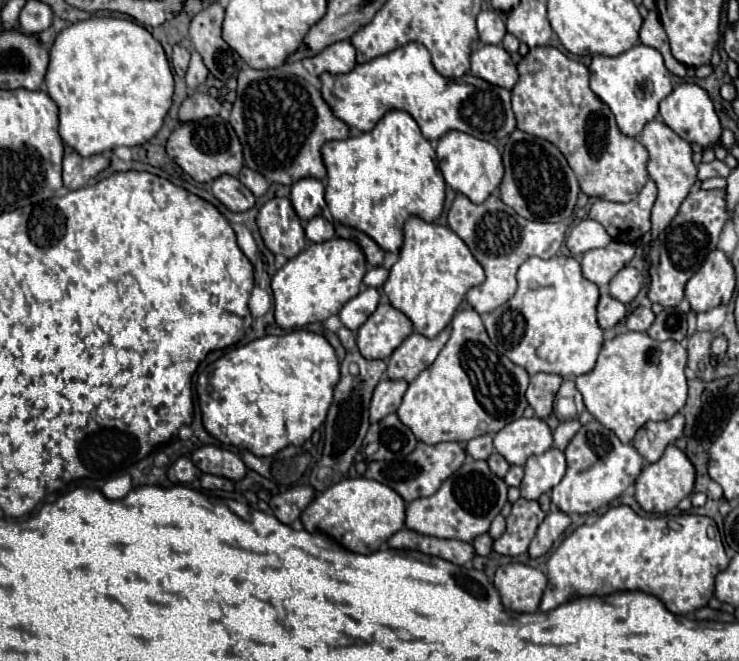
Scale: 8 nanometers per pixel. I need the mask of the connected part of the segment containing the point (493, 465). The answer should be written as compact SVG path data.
M492 453L492 457L488 457L488 465L490 465L490 469L492 469L492 473L496 473L498 477L504 477L506 473L508 473L508 463L506 463L506 459L500 455L500 453Z

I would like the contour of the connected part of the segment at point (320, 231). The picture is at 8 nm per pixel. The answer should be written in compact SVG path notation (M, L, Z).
M322 215L310 219L304 229L306 229L306 237L308 237L310 241L314 241L314 243L328 241L328 239L334 239L334 237L336 237L334 225L332 225L328 219L324 219Z

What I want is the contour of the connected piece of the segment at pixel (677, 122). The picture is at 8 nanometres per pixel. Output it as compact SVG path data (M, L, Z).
M680 83L668 97L664 97L660 101L660 117L672 131L676 131L688 143L698 143L704 147L720 145L720 135L722 135L720 117L708 93L696 83Z

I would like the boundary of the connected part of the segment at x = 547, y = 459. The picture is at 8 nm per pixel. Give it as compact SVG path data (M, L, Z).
M550 449L542 455L532 455L524 467L524 479L520 493L524 499L538 499L544 493L550 493L566 473L564 453Z

